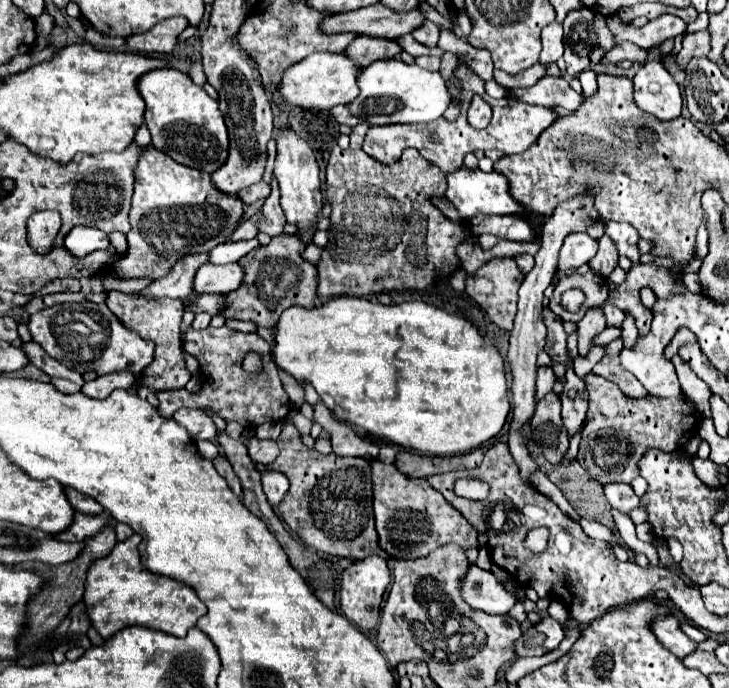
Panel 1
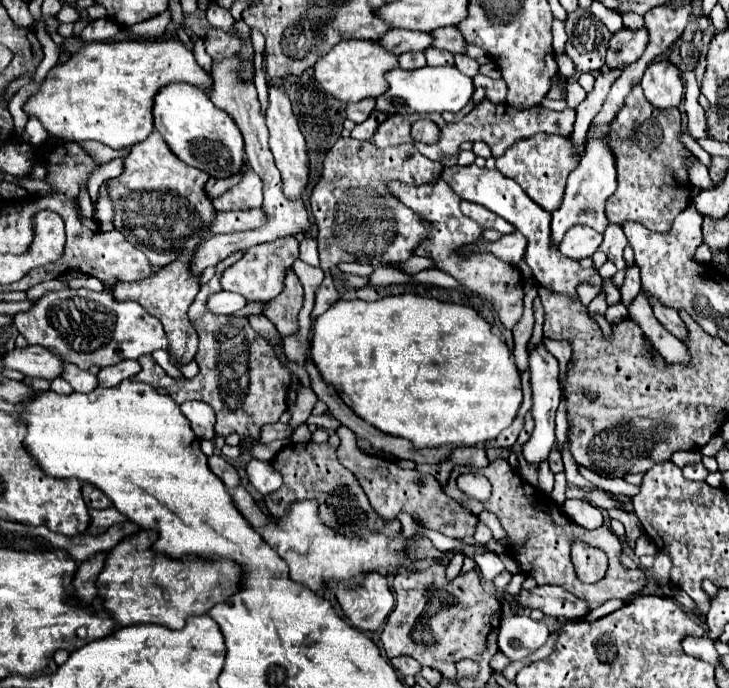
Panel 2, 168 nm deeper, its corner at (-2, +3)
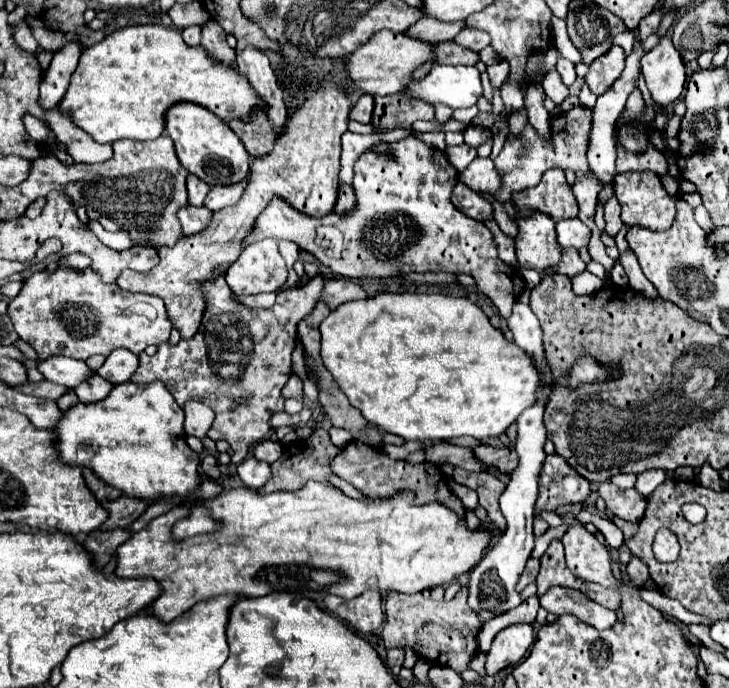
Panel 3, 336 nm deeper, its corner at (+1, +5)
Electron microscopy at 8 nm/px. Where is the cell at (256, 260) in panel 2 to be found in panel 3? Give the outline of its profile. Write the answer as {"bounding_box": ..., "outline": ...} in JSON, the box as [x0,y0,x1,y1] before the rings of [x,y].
{"bounding_box":[225,238,287,294],"outline":[[[275,238],[249,244],[227,268],[225,280],[235,294],[273,292],[287,282],[287,266]]]}

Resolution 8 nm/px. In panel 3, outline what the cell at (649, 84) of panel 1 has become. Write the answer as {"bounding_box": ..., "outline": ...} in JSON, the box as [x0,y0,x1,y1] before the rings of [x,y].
{"bounding_box":[641,36,685,106],"outline":[[[663,36],[661,42],[647,52],[647,56],[643,56],[641,66],[649,94],[657,104],[669,106],[681,96],[685,84],[685,66],[669,36]]]}

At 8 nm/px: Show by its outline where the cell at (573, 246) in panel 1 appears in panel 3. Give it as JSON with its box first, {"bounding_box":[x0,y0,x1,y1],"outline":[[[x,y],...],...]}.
{"bounding_box":[557,218,591,250],"outline":[[[579,218],[557,222],[557,242],[563,248],[581,250],[589,244],[589,238],[591,238],[591,230]]]}

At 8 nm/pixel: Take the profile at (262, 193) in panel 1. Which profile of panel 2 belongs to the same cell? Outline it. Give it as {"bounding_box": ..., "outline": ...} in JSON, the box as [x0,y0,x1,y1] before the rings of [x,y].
{"bounding_box":[214,170,262,210],"outline":[[[246,170],[242,180],[214,200],[216,210],[250,210],[262,206],[262,182],[258,174]]]}

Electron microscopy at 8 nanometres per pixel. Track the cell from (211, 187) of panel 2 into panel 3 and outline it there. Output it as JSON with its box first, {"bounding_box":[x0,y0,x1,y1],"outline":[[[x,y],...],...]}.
{"bounding_box":[187,174,211,206],"outline":[[[189,174],[187,190],[189,190],[189,204],[191,206],[203,206],[203,200],[211,192],[211,186],[205,184],[203,180],[199,180],[195,174]]]}

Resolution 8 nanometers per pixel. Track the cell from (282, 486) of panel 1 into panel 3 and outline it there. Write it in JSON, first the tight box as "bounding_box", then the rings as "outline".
{"bounding_box":[237,456,271,490],"outline":[[[249,456],[247,460],[243,460],[243,464],[239,464],[237,470],[239,470],[239,478],[243,480],[243,484],[251,490],[259,490],[271,478],[269,464],[257,460],[255,456]]]}

